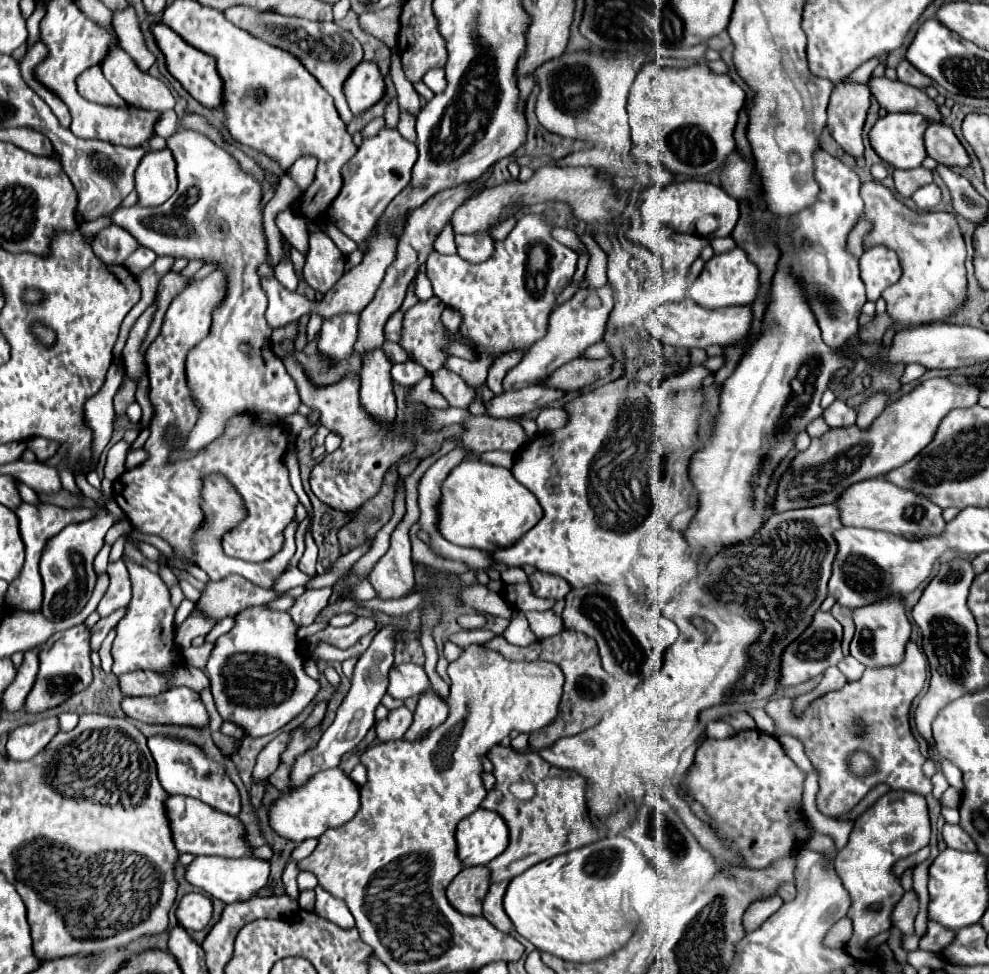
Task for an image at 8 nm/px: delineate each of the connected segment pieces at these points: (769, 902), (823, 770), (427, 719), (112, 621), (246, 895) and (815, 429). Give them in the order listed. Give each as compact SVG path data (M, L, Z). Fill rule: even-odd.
M768 897L764 901L756 901L752 907L746 909L744 917L742 917L742 927L746 933L758 929L772 913L776 913L782 907L782 899L780 897Z
M909 641L902 663L888 665L888 667L868 667L858 681L846 683L840 691L830 691L830 693L818 697L816 701L812 701L802 717L792 715L792 711L790 711L792 699L784 697L784 699L768 701L766 713L776 721L776 727L778 727L776 737L786 735L786 733L796 735L802 741L808 759L820 771L820 781L818 781L820 791L818 791L816 803L824 815L836 817L836 815L848 813L852 807L856 807L864 799L864 795L872 787L876 787L880 783L886 783L892 791L910 791L910 793L918 793L924 797L932 791L930 779L922 773L922 765L924 765L926 757L920 753L918 743L910 731L910 715L908 715L912 699L922 691L924 681L926 681L926 655L915 641ZM852 751L870 753L876 759L876 771L866 777L852 775L846 769L846 755Z
M432 689L424 691L414 711L414 723L406 731L404 739L412 741L412 739L418 739L418 735L420 737L426 735L430 729L444 723L446 717L448 717L448 705L444 703L444 699L440 699Z
M118 609L118 611L114 611L110 617L100 619L100 621L90 629L90 649L92 649L92 651L98 651L98 649L100 649L104 637L108 635L108 631L110 631L112 627L116 627L116 623L120 621L120 615L122 615L122 613L124 613L124 609Z
M196 857L186 869L186 881L204 891L206 895L220 899L224 903L248 901L252 893L258 893L270 875L270 863L256 857L244 859L226 859L226 857Z
M818 417L818 419L814 419L808 427L806 427L806 433L810 435L810 437L820 437L822 433L826 433L830 427L826 425L826 421L822 419L822 417Z

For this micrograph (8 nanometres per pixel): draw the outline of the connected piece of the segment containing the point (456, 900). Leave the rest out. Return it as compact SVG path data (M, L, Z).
M484 865L464 867L448 887L448 901L464 915L482 915L482 901L490 887L490 869Z

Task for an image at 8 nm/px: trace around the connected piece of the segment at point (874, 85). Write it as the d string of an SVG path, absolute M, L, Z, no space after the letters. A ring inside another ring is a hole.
M870 77L868 89L872 91L874 99L890 111L916 111L930 121L940 121L942 115L938 113L936 103L922 91L912 85L906 85L902 81L892 81L888 77Z

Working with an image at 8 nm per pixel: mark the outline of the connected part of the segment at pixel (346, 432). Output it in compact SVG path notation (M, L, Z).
M288 357L284 365L290 377L298 385L302 403L318 409L320 423L332 429L334 433L338 433L342 439L340 447L334 453L324 455L324 459L314 467L310 477L314 495L338 511L348 511L348 513L358 511L366 501L378 493L388 469L412 449L412 441L398 435L396 427L392 429L380 427L380 423L376 423L368 413L362 411L362 407L358 405L358 389L360 389L358 377L350 375L336 385L318 389L312 387L312 383L308 381L304 371L298 367L298 363L292 357Z

